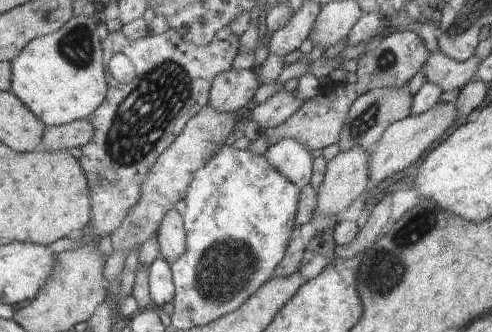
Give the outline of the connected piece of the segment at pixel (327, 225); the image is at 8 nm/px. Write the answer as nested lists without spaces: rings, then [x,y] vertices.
[[[353,146],[347,152],[337,153],[326,162],[323,180],[317,186],[317,198],[315,198],[315,210],[311,214],[311,229],[314,231],[311,239],[321,236],[323,232],[333,230],[332,225],[337,222],[337,214],[345,210],[361,192],[366,192],[370,187],[369,168],[367,168],[367,152],[363,152],[359,146]]]

